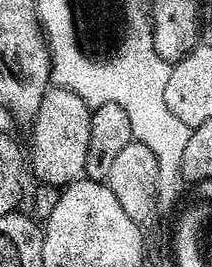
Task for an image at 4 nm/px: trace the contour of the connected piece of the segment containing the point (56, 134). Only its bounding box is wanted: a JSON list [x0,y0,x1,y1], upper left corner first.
[28,87,91,189]

